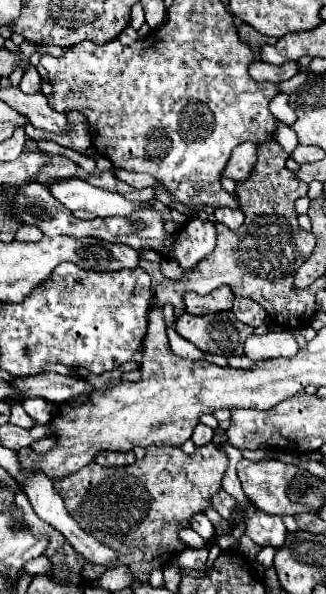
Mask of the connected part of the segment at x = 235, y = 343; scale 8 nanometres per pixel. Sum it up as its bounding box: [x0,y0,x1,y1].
[176,311,254,357]

